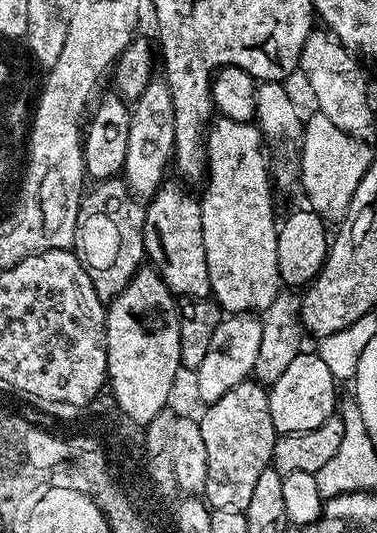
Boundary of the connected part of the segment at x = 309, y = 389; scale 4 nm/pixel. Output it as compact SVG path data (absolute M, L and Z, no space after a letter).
M317 351L300 352L298 359L289 367L285 379L269 395L273 411L273 427L279 434L300 433L313 427L321 427L321 423L335 417L337 395L339 394L339 378L333 375L325 360Z

